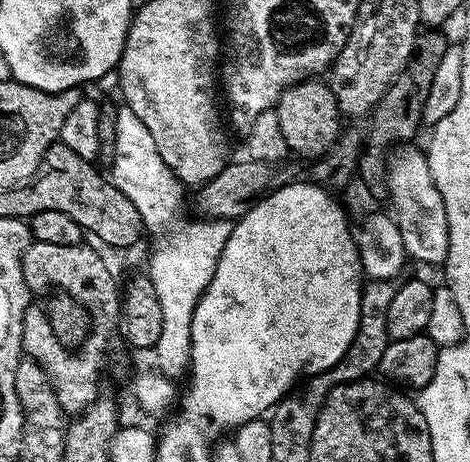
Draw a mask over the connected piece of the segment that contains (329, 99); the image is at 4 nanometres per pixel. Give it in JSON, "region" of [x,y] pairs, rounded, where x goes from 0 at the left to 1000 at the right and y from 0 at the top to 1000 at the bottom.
{"region":[[[653,171],[615,184],[596,206],[587,242],[619,333],[636,331],[643,340],[660,340],[657,344],[683,344],[721,301],[719,206],[702,195],[691,173]]]}

